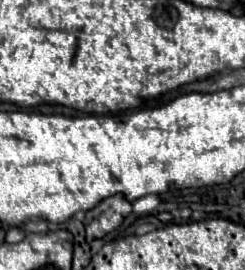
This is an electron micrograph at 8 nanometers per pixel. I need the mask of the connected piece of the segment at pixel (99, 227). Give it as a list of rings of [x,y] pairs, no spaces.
[[[109,196],[101,200],[83,218],[87,242],[103,238],[111,230],[115,230],[129,212],[131,212],[131,204],[123,196]]]

